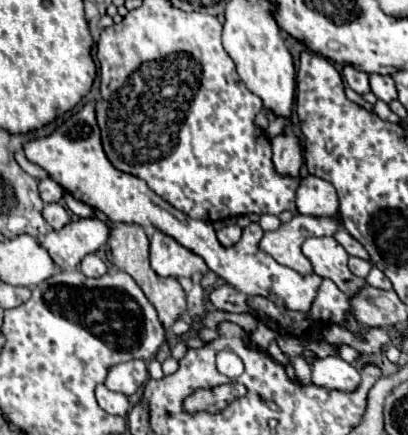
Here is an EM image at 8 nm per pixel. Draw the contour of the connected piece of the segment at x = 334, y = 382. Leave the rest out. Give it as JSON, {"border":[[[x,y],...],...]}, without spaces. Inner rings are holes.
{"border":[[[339,356],[315,358],[311,362],[311,376],[313,376],[313,382],[319,386],[345,390],[345,392],[355,390],[361,380],[357,368]]]}

